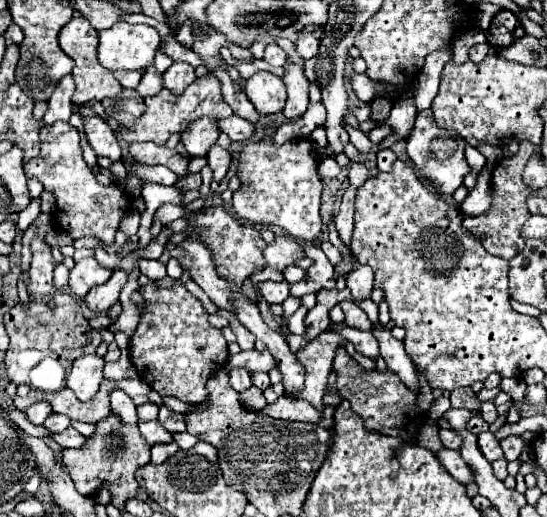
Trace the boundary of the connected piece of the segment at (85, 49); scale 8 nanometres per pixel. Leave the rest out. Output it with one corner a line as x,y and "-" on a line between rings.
75,16
69,24
63,26
63,30
59,32
59,42
61,42
61,50
75,60
75,68
71,72
73,80
75,80
75,94
73,94
73,104
81,106
89,100
103,100
103,98
113,98
119,96
123,86
119,84
119,80
113,76
111,70
103,68
97,60
97,30
91,26
91,22
83,16

